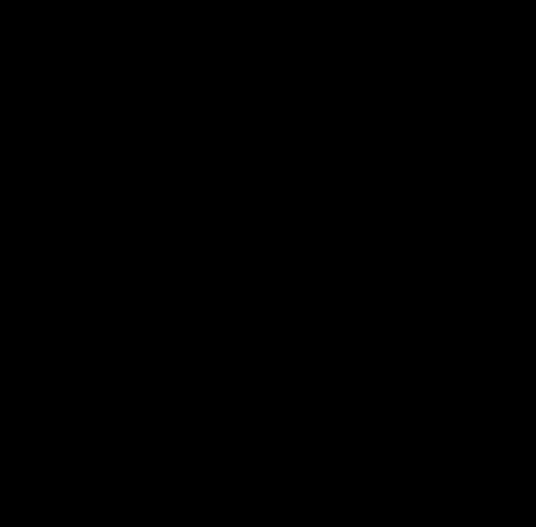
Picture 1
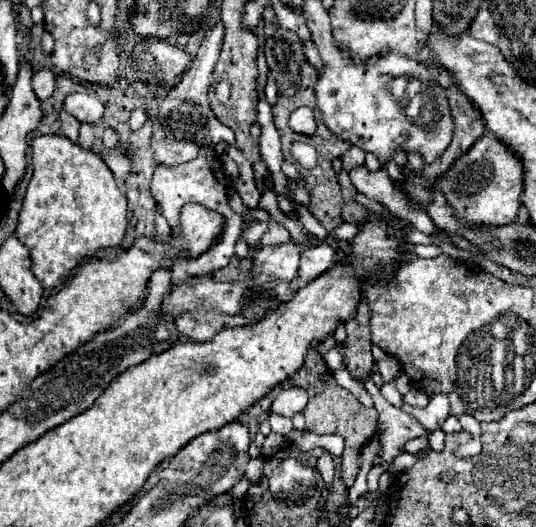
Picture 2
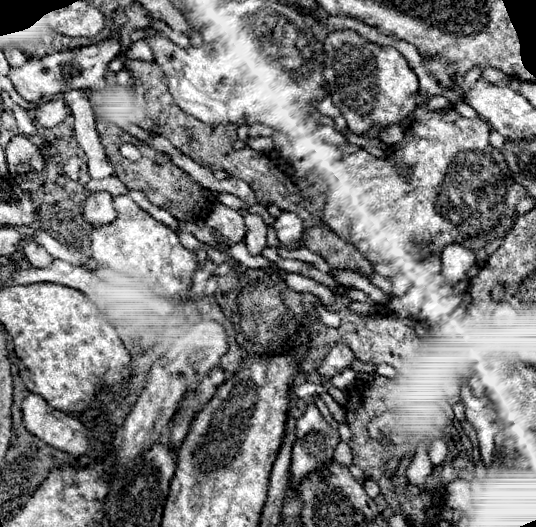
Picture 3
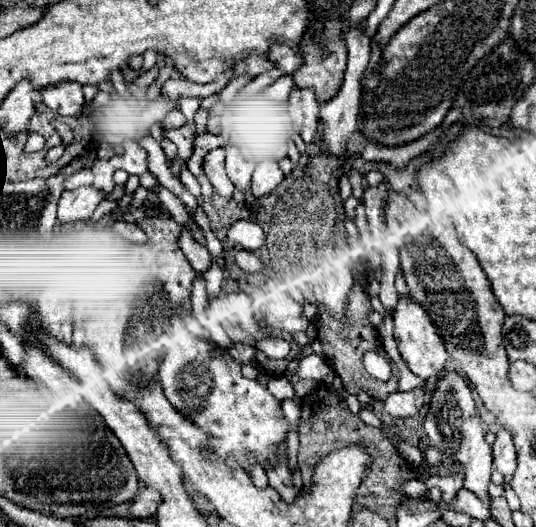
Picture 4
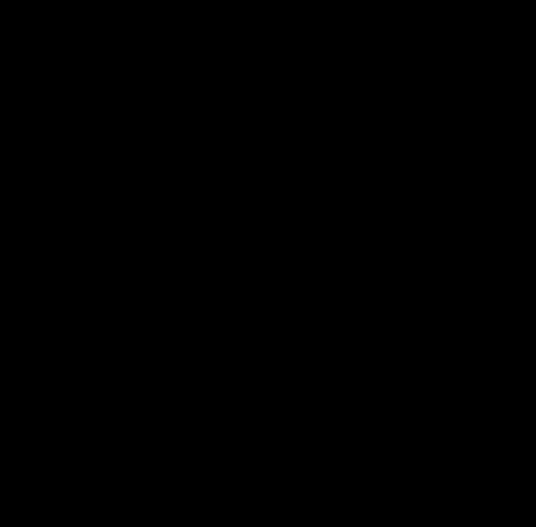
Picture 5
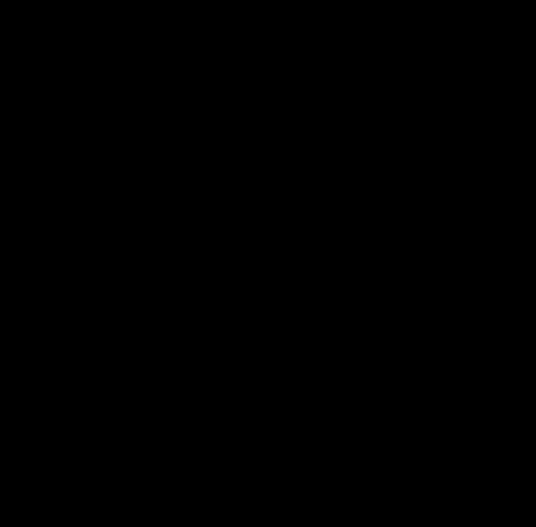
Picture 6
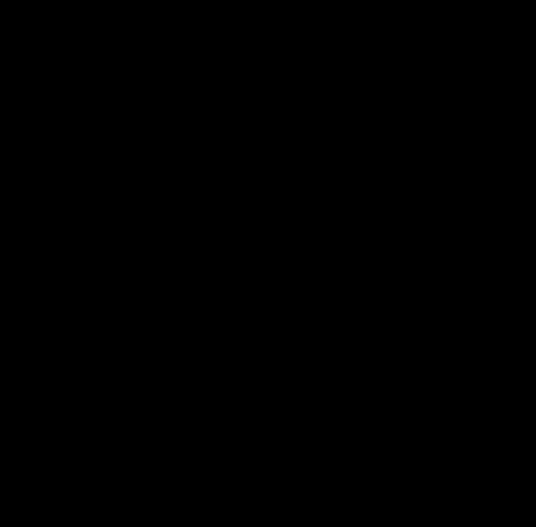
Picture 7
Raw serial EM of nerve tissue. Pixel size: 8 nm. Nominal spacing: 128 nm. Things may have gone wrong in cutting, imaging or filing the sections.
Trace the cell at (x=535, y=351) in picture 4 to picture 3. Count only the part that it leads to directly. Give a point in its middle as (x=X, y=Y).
(x=37, y=257)

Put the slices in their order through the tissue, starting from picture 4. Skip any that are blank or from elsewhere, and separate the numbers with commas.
4, 3, 2

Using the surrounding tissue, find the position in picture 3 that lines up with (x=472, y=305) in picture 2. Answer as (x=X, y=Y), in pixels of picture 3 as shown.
(x=422, y=166)

